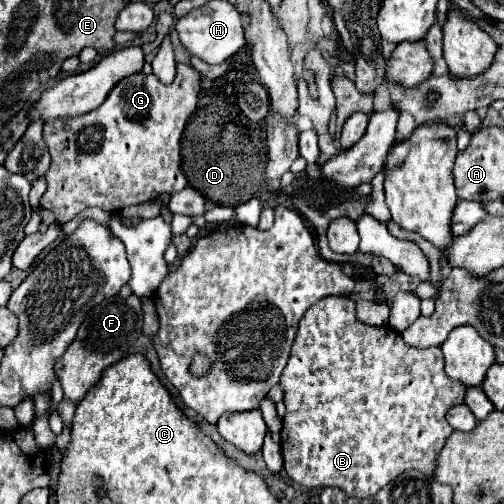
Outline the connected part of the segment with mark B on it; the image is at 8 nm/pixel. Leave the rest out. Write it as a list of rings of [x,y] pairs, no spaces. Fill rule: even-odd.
[[[327,296],[319,302],[313,304],[313,308],[309,308],[305,312],[305,316],[299,322],[297,328],[297,336],[291,348],[291,356],[289,362],[281,374],[279,380],[281,388],[283,388],[283,402],[287,408],[287,414],[283,418],[283,430],[281,430],[281,452],[283,452],[283,468],[287,472],[287,476],[305,486],[305,488],[325,488],[325,486],[337,486],[343,492],[347,492],[347,496],[353,498],[369,498],[375,492],[379,492],[385,484],[389,484],[391,480],[395,480],[399,474],[403,474],[405,470],[419,470],[425,474],[433,474],[435,468],[435,456],[437,452],[445,446],[445,440],[449,438],[449,434],[453,432],[453,428],[449,426],[449,422],[445,420],[445,414],[449,408],[463,404],[465,402],[465,392],[467,386],[455,380],[449,380],[443,372],[443,354],[439,346],[433,348],[413,348],[407,346],[405,340],[401,338],[399,332],[395,332],[389,326],[371,326],[365,322],[357,320],[357,302],[351,296]]]

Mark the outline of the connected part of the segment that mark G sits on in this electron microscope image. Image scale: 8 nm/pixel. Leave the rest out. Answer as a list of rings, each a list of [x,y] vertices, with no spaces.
[[[177,64],[177,74],[171,84],[163,84],[155,74],[137,72],[123,78],[93,112],[79,116],[77,120],[65,120],[65,124],[45,124],[43,140],[51,154],[51,166],[45,174],[47,190],[41,198],[41,208],[53,212],[59,224],[67,224],[85,208],[97,206],[107,212],[119,212],[125,206],[151,202],[165,192],[181,192],[187,186],[181,172],[181,138],[187,120],[197,108],[199,90],[201,74],[189,64]]]

